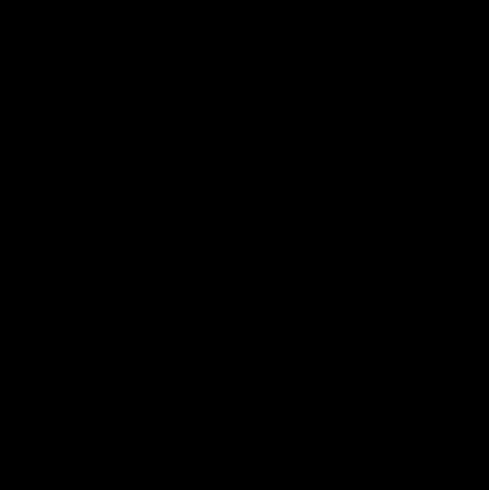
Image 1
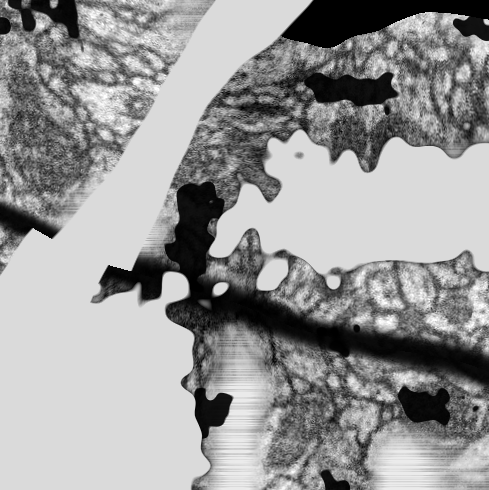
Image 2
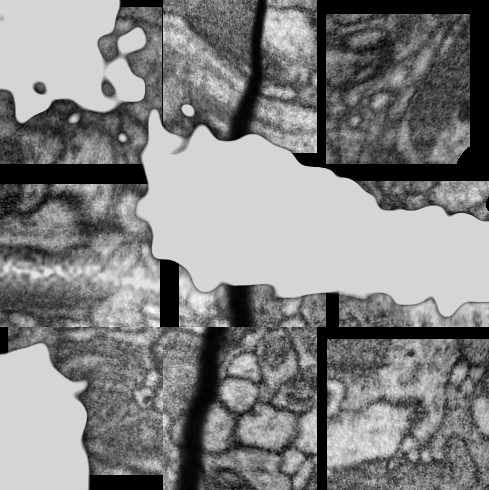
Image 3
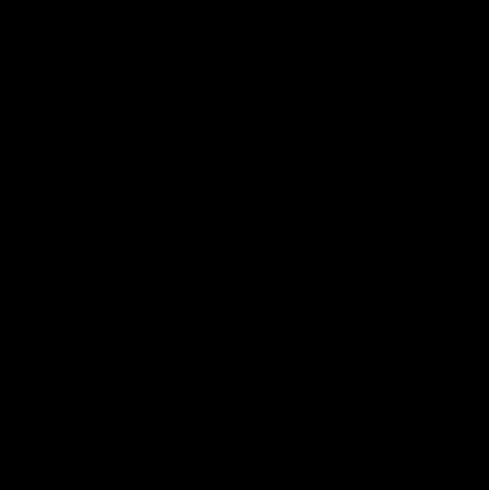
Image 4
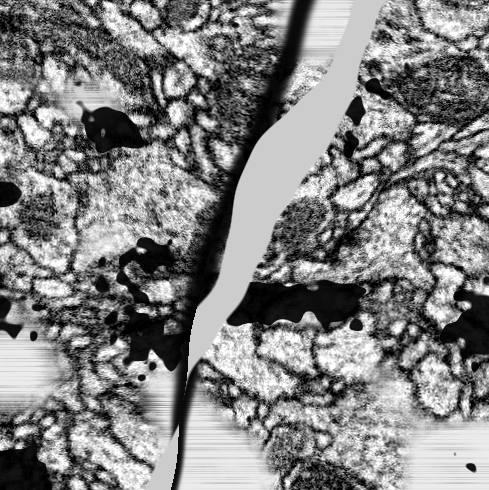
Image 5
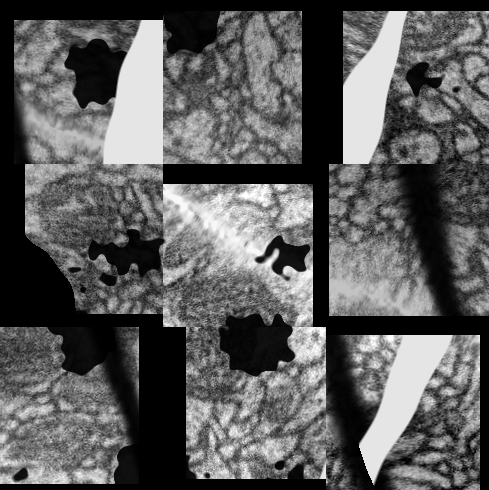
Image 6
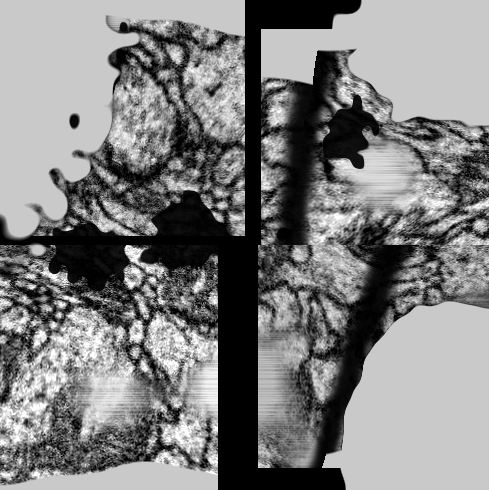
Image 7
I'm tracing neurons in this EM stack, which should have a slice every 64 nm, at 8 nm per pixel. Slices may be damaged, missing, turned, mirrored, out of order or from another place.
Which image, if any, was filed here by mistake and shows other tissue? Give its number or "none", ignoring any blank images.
3

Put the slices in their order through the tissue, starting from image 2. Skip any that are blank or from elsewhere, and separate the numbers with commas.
2, 6, 7, 5

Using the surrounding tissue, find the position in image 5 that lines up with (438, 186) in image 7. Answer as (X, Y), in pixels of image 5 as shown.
(485, 416)

